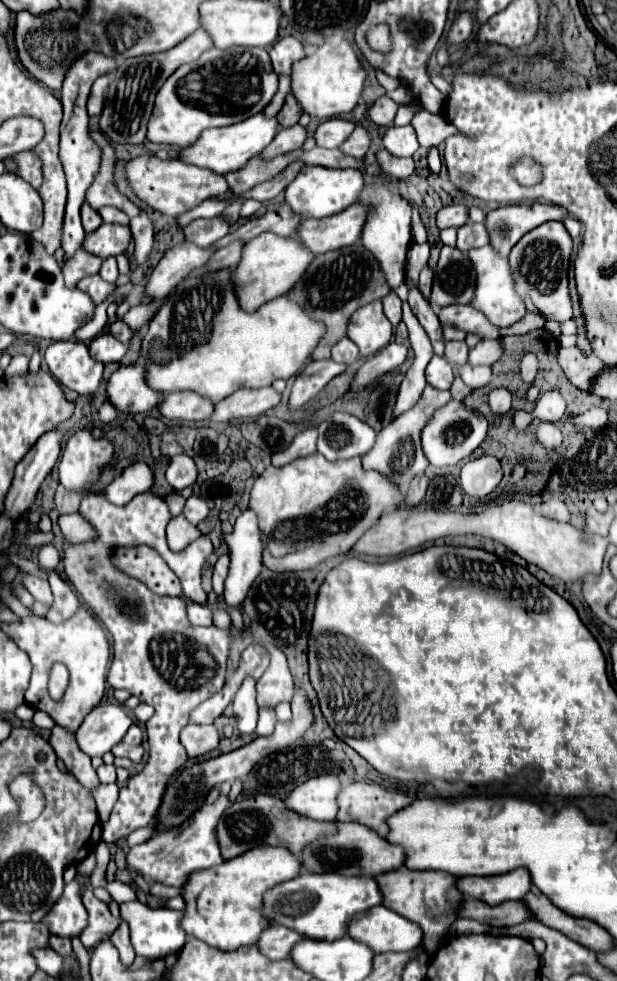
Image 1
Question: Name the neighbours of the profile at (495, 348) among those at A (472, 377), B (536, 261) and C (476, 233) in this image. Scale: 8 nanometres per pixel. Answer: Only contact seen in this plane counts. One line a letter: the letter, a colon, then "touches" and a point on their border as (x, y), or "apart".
A: touches (478, 365)
B: apart
C: apart

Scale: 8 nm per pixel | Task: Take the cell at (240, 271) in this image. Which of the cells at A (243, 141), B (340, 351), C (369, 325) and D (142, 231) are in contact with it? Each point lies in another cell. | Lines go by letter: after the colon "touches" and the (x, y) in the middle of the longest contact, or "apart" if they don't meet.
A: apart
B: apart
C: apart
D: apart

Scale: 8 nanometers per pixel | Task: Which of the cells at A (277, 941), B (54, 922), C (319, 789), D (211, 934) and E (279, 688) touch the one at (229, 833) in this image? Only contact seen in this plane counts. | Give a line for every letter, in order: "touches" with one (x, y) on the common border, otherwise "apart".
A: apart
B: apart
C: touches (303, 815)
D: touches (263, 844)
E: apart

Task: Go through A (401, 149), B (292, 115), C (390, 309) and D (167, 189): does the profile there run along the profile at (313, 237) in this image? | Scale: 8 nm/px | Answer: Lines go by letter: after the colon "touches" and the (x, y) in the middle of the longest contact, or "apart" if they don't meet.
A: apart
B: apart
C: apart
D: apart

